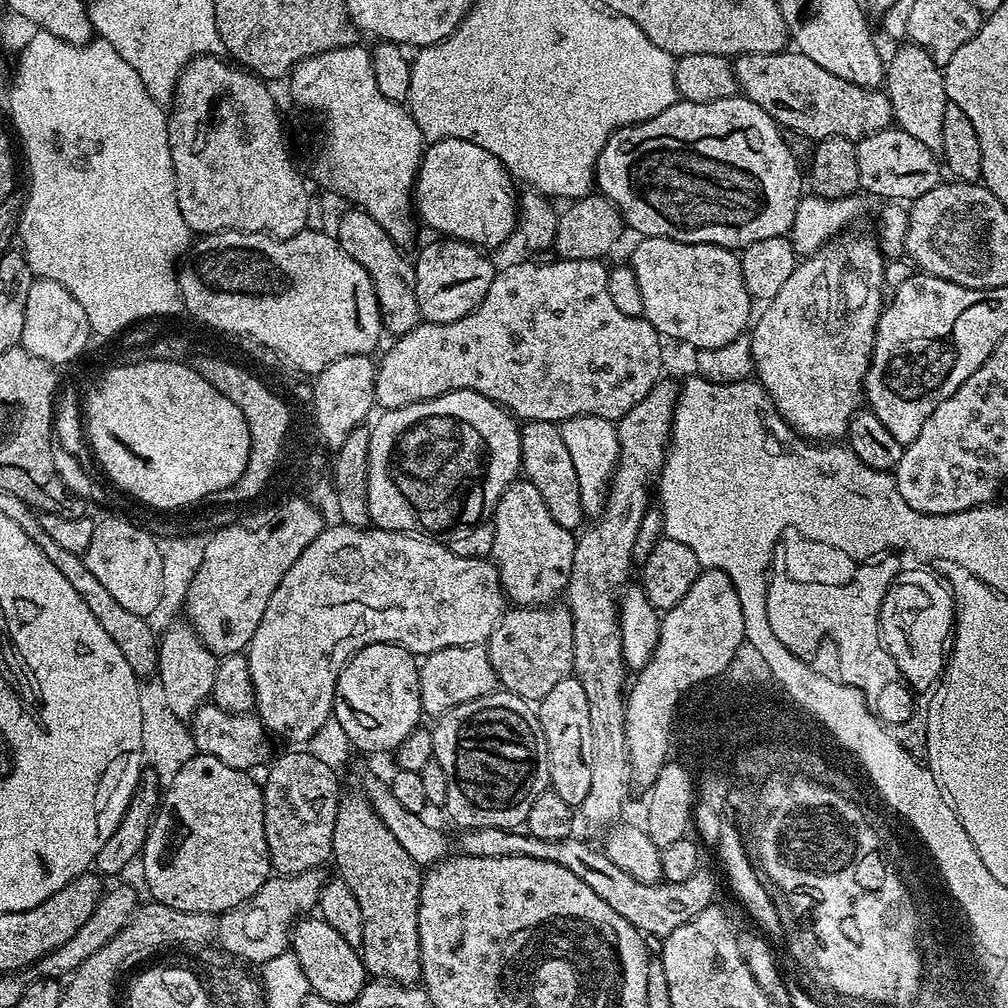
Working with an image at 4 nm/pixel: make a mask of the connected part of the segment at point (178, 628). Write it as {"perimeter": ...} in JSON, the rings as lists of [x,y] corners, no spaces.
{"perimeter":[[[187,622],[169,624],[158,643],[160,653],[156,671],[160,686],[166,692],[167,705],[178,719],[191,721],[193,714],[211,697],[218,657],[196,637],[195,630]]]}

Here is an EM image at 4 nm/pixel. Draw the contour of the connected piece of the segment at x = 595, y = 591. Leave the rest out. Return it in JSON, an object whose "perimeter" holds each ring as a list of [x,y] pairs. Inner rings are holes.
{"perimeter":[[[660,379],[616,424],[620,457],[612,472],[612,480],[608,483],[604,510],[579,533],[574,546],[574,566],[570,566],[566,589],[566,607],[574,626],[572,666],[576,680],[582,682],[582,690],[586,690],[586,702],[590,702],[590,734],[594,738],[594,754],[590,758],[590,790],[578,806],[578,816],[590,827],[601,830],[615,825],[623,817],[620,815],[624,812],[624,799],[628,796],[630,785],[628,747],[624,734],[626,665],[622,654],[618,601],[622,589],[629,583],[628,571],[634,567],[632,547],[638,528],[650,509],[648,491],[651,488],[653,491],[653,481],[664,469],[677,391],[677,381]]]}

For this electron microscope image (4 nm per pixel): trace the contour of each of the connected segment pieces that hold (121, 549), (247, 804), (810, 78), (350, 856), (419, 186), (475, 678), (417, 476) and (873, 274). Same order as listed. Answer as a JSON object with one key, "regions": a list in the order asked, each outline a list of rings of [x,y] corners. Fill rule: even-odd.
{"regions":[[[[101,519],[94,530],[94,538],[90,538],[90,546],[82,553],[86,566],[90,566],[94,578],[106,586],[110,598],[115,598],[120,605],[126,606],[126,610],[145,618],[162,598],[162,556],[158,554],[156,539],[155,535],[128,520]]],[[[194,755],[174,776],[167,781],[162,792],[160,807],[156,809],[156,816],[150,826],[150,834],[144,843],[142,862],[144,860],[144,880],[148,883],[148,892],[153,901],[166,906],[174,906],[174,910],[187,912],[210,912],[223,914],[229,912],[234,906],[246,902],[255,894],[273,875],[274,869],[270,850],[266,842],[266,826],[264,825],[264,789],[252,777],[252,774],[238,770],[234,766],[226,766],[226,762],[218,762],[213,756]]],[[[751,52],[749,56],[735,57],[734,63],[739,91],[754,102],[754,106],[762,106],[762,110],[766,110],[781,129],[798,130],[817,142],[827,136],[841,136],[855,142],[881,132],[893,123],[887,91],[846,82],[846,78],[838,78],[830,74],[830,70],[822,70],[818,62],[810,62],[810,58],[801,52]]],[[[359,791],[341,795],[334,822],[331,859],[336,860],[339,879],[354,890],[362,909],[362,955],[369,977],[412,986],[420,980],[418,902],[422,868],[402,850],[398,838],[390,834],[386,822]]],[[[462,138],[433,140],[425,147],[420,173],[416,175],[414,208],[419,219],[436,231],[433,233],[474,244],[481,250],[506,243],[508,235],[518,228],[518,188],[514,177],[494,154],[474,146],[474,142],[462,142]]],[[[479,644],[454,646],[431,652],[423,657],[420,669],[420,707],[425,717],[439,718],[444,713],[497,691],[496,671],[488,657],[487,647]]],[[[454,390],[433,400],[423,400],[410,406],[390,408],[379,413],[376,424],[371,425],[370,454],[368,455],[368,519],[373,525],[387,532],[411,532],[413,534],[446,534],[457,524],[476,524],[479,520],[491,517],[498,506],[498,498],[521,475],[520,429],[511,412],[494,403],[490,398],[474,390]]],[[[848,235],[825,244],[813,256],[803,257],[782,290],[763,305],[764,313],[755,317],[750,328],[755,379],[768,391],[772,405],[783,420],[797,436],[809,442],[839,441],[847,433],[850,418],[861,411],[864,379],[872,361],[876,327],[885,305],[882,296],[884,254],[875,239],[859,240]]]]}

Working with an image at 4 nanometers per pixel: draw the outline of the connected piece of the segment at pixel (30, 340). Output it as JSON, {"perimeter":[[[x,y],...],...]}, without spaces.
{"perimeter":[[[33,279],[30,294],[26,294],[26,319],[22,321],[22,338],[19,347],[24,348],[34,358],[42,358],[54,366],[68,364],[84,352],[88,336],[93,335],[86,310],[78,303],[78,298],[53,280]]]}

